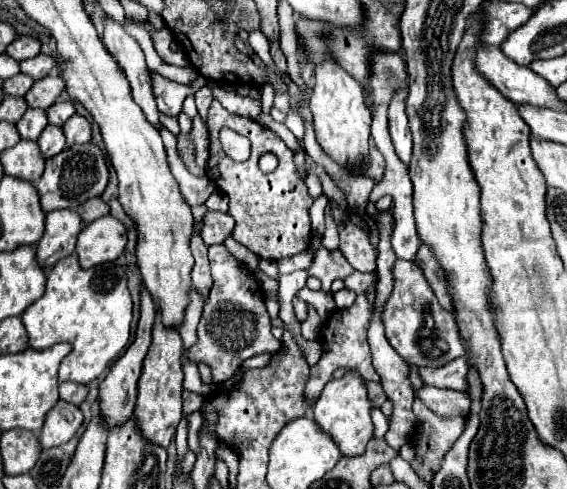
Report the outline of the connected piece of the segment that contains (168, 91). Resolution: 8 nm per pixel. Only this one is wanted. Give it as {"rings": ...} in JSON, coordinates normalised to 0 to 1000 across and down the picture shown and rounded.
{"rings":[[[268,145],[268,170],[272,170],[272,194],[275,194],[275,211],[279,211],[279,223],[282,231],[289,235],[317,235],[321,227],[321,211],[328,202],[332,190],[346,190],[353,178],[363,174],[363,157],[349,157],[342,166],[342,174],[328,178],[328,174],[317,174],[317,170],[307,170],[307,166],[296,166],[293,157],[286,157],[282,149]]]}

